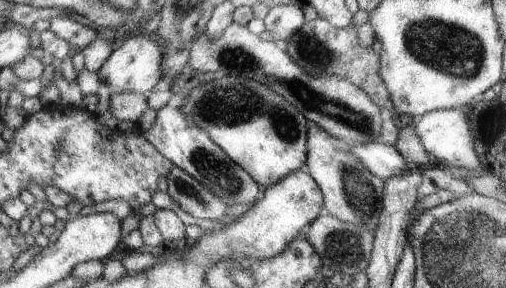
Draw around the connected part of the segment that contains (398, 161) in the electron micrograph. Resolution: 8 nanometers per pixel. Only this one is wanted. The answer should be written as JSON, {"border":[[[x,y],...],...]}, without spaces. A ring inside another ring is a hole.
{"border":[[[368,142],[353,143],[353,146],[348,145],[348,149],[358,161],[366,165],[368,171],[372,171],[372,175],[381,177],[382,180],[402,175],[414,167],[414,163],[394,146]]]}

